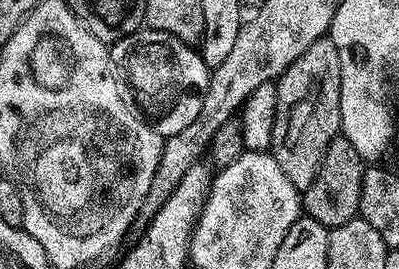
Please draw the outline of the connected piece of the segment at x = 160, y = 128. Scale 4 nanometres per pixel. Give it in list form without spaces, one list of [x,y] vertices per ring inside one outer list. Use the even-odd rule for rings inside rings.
[[[141,26],[137,32],[111,45],[113,62],[128,81],[141,112],[154,122],[158,135],[165,138],[190,126],[202,110],[210,69],[193,45],[182,42],[162,30]]]

